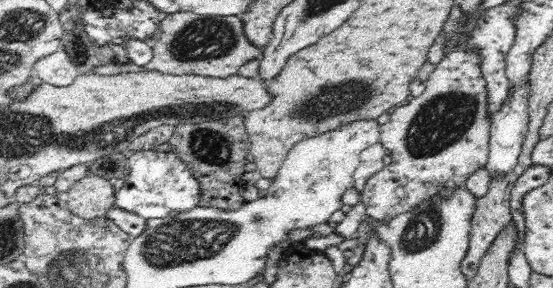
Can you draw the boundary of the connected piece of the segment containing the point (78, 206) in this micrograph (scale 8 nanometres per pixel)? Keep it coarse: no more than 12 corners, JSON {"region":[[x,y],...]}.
{"region":[[100,176],[76,181],[63,198],[85,219],[105,216],[116,192]]}

